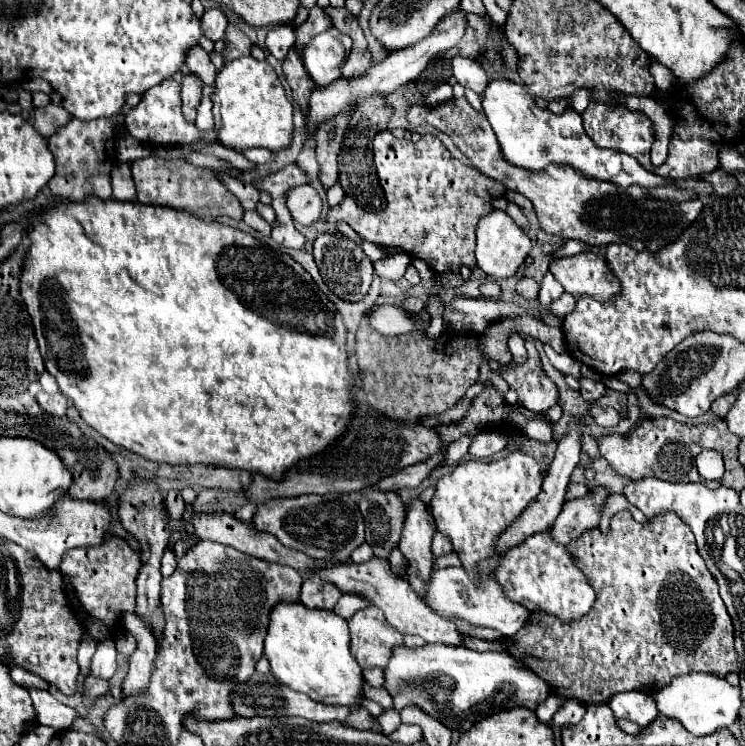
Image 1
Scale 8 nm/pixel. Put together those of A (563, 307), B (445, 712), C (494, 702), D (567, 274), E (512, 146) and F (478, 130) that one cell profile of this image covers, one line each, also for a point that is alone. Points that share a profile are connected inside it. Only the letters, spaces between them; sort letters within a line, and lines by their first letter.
A
B C
D
E
F

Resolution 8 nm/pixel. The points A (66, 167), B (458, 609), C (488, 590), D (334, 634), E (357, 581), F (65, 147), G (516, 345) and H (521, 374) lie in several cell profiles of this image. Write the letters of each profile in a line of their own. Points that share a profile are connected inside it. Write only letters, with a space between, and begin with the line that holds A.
A F
B C
D
E
G
H

